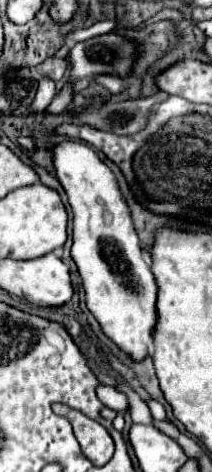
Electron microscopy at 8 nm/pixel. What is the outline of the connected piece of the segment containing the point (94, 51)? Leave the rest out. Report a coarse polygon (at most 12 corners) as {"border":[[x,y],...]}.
{"border":[[118,34],[70,50],[70,82],[94,74],[126,76],[136,46]]}

